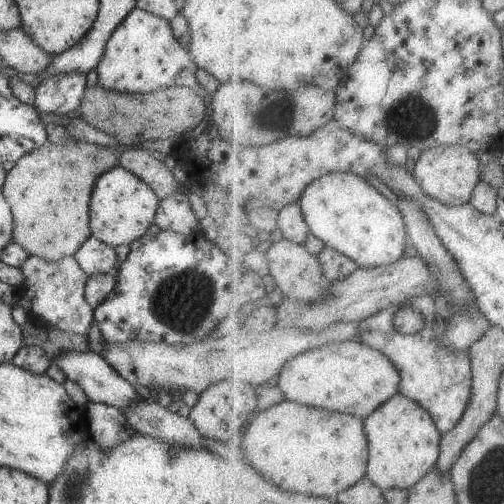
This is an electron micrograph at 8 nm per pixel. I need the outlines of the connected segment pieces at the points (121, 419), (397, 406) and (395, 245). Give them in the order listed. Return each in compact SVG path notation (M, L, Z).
M89 401L86 408L90 438L100 449L114 449L137 434L118 407Z
M404 394L394 396L366 420L366 427L371 449L368 476L382 491L403 489L409 492L437 468L444 435L433 414L417 401Z
M346 172L325 175L306 190L301 206L313 235L356 260L361 268L391 266L406 258L408 246L413 244L402 210L362 176Z

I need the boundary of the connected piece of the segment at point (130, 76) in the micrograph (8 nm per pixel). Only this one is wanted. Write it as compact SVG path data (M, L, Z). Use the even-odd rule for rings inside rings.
M138 8L111 34L95 70L100 87L123 94L145 94L167 87L199 89L196 64L173 36L169 22Z

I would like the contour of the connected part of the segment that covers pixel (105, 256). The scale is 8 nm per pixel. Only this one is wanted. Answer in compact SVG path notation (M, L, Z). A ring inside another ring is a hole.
M93 236L86 240L73 258L88 277L114 272L114 266L117 265L115 249Z

